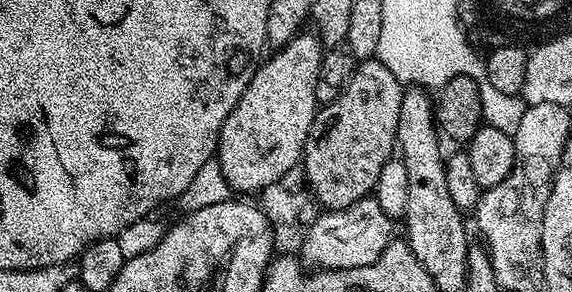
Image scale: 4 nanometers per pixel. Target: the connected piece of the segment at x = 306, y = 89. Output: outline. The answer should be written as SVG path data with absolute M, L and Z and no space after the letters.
M297 33L252 73L241 100L237 100L223 121L217 159L230 189L240 190L240 195L251 196L254 190L255 194L269 185L282 183L286 174L300 165L307 133L315 123L317 72L321 72L325 49L318 33L305 33Z

